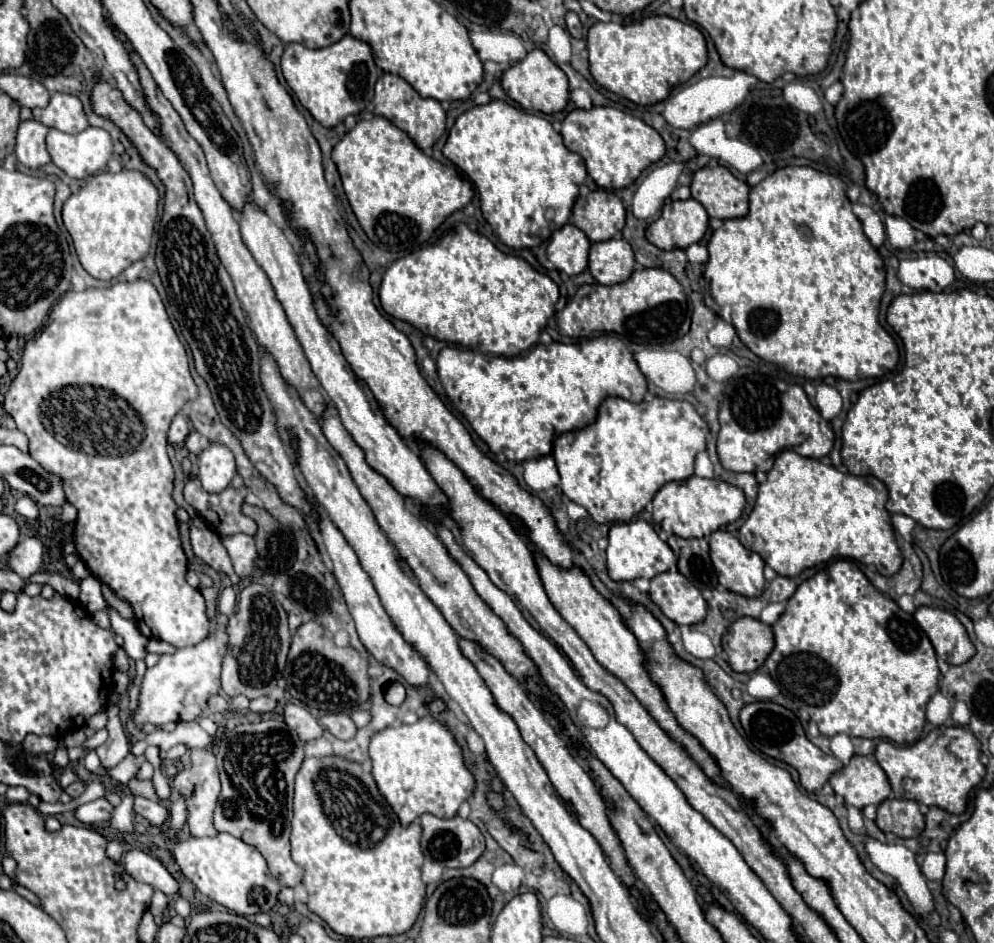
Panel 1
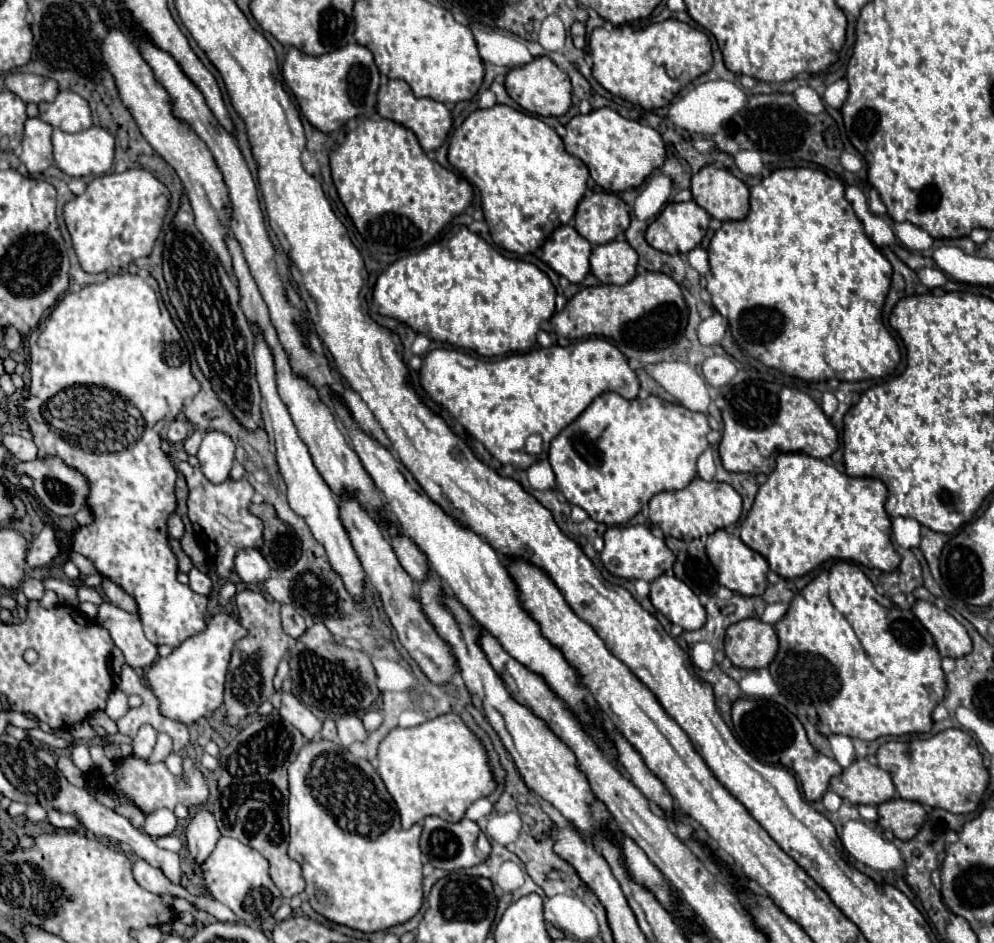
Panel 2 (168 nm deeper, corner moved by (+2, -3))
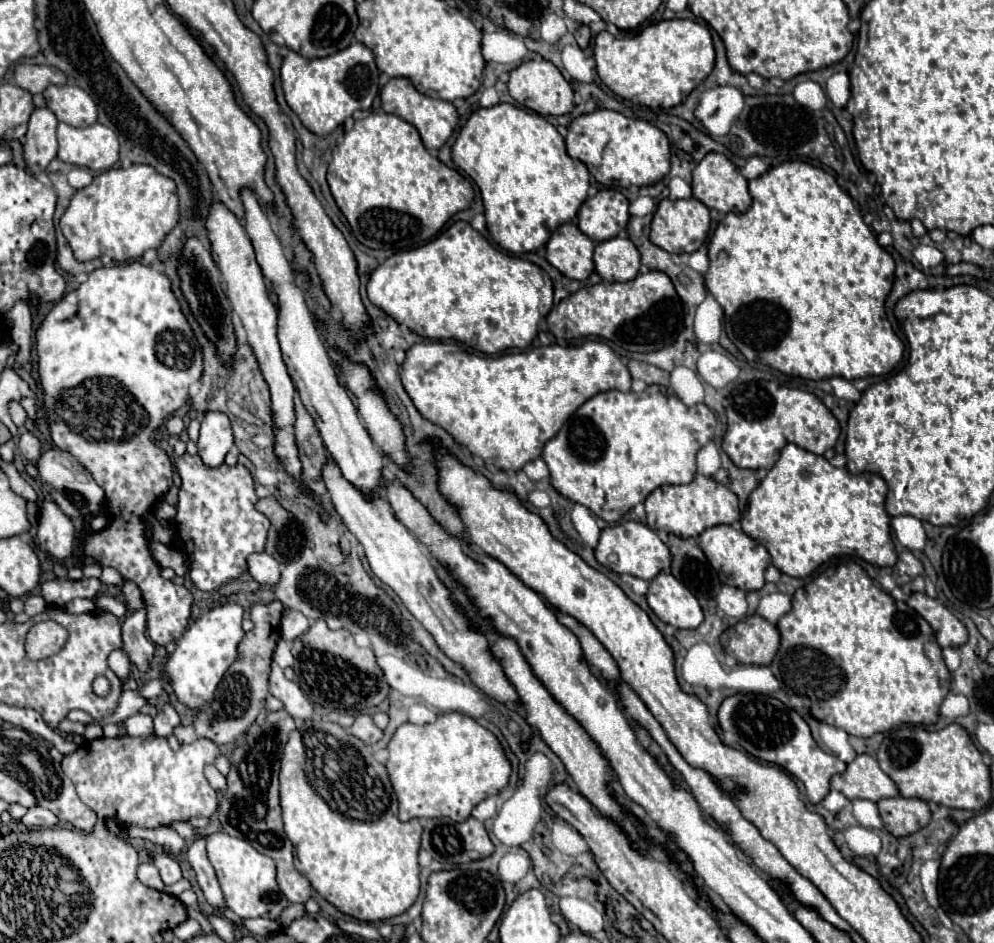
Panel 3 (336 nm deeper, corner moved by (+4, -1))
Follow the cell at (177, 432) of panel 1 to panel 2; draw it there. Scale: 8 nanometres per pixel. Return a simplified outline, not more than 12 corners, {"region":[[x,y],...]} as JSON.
{"region":[[183,420],[169,422],[169,442],[183,442],[189,434],[189,424]]}

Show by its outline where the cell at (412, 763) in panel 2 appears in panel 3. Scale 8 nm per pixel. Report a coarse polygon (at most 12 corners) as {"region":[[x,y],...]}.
{"region":[[473,718],[395,730],[399,820],[469,818],[511,764]]}

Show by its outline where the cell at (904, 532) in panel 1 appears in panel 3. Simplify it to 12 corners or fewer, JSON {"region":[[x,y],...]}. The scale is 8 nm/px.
{"region":[[895,516],[891,526],[909,550],[925,548],[925,530],[915,516]]}

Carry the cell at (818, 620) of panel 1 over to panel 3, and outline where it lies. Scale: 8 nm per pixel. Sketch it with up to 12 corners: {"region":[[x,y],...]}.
{"region":[[847,562],[799,588],[771,670],[859,738],[937,722],[935,632]]}

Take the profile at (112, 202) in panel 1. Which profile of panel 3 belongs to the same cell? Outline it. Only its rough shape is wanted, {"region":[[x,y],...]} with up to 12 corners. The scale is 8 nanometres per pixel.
{"region":[[111,168],[75,192],[75,258],[137,260],[179,220],[175,182]]}

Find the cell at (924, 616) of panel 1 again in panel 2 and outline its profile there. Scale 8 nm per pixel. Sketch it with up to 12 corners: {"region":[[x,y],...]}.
{"region":[[917,600],[913,614],[933,634],[941,656],[961,658],[973,646],[947,610]]}

